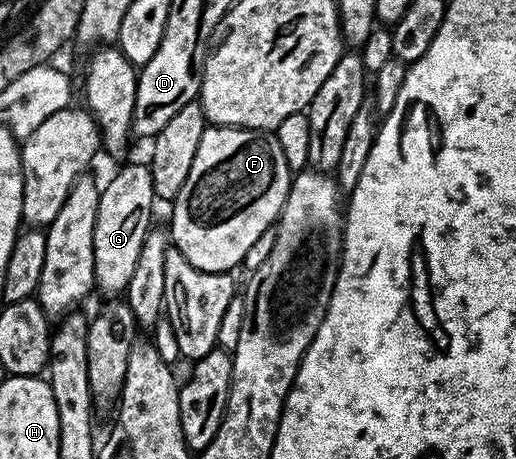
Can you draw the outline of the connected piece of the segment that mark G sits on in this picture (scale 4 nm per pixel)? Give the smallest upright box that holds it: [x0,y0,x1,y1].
[94,162,158,296]

